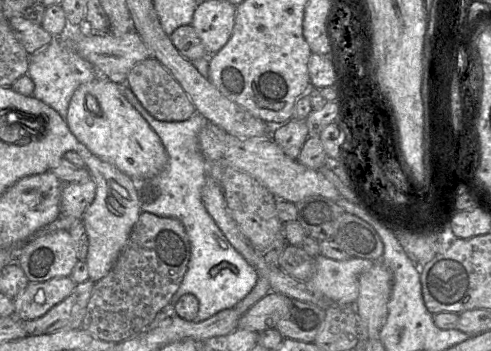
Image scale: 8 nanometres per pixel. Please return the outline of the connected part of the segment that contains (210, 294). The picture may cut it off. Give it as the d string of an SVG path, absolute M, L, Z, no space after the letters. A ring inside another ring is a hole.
M125 87L124 92L129 102L157 133L168 154L165 168L149 180L143 181L142 189L152 186L152 189L159 191L159 196L152 202L141 201L141 210L178 219L190 241L191 258L188 270L171 299L169 309L172 311L182 295L194 294L199 300L199 311L193 321L202 322L222 310L234 308L250 293L258 279L255 268L230 243L202 201L202 189L208 175L208 161L201 152L198 135L209 121L198 112L183 121L158 120L141 105L133 92Z

